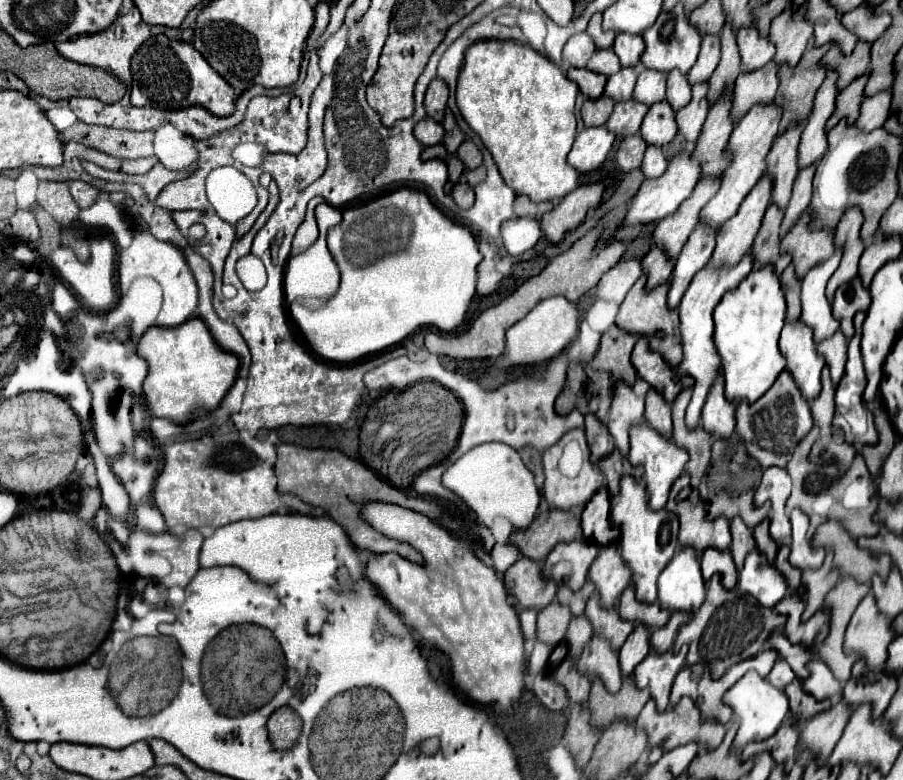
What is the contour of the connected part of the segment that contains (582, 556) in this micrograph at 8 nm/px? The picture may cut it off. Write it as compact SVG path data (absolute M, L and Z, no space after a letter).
M577 539L571 543L559 543L543 565L543 575L547 579L563 581L571 589L579 589L585 579L589 565L599 553L599 545L589 539Z

